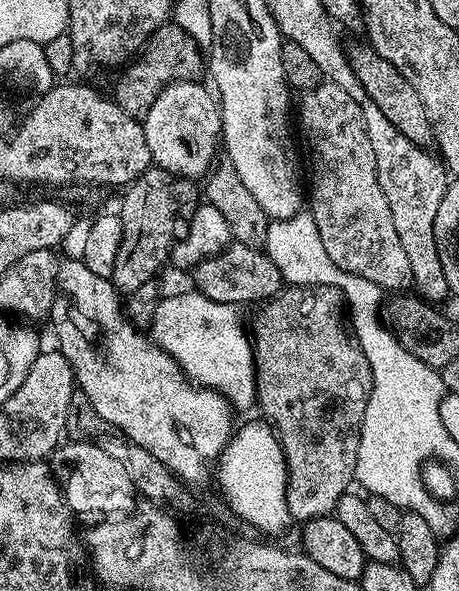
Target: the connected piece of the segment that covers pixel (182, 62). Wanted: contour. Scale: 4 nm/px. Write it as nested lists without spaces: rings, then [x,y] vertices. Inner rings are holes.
[[[168,21],[151,34],[147,46],[139,52],[127,69],[128,71],[115,83],[113,98],[125,113],[142,117],[147,114],[153,101],[170,83],[190,83],[198,80],[199,74],[202,71],[204,74],[205,71],[205,55],[195,39],[189,37],[189,33],[175,26],[174,22]]]

